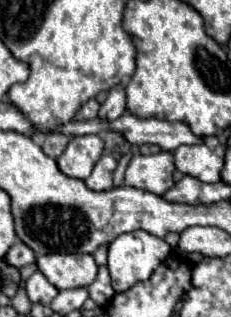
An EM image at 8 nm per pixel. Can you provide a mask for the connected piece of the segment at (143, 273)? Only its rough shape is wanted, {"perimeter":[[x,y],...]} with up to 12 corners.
{"perimeter":[[135,230],[109,244],[115,292],[147,280],[171,246]]}

